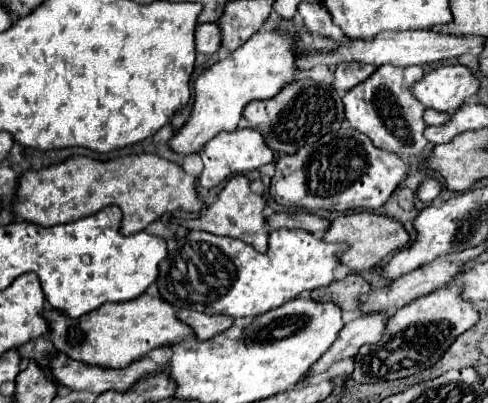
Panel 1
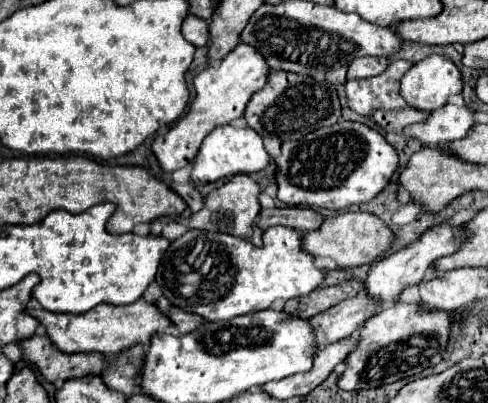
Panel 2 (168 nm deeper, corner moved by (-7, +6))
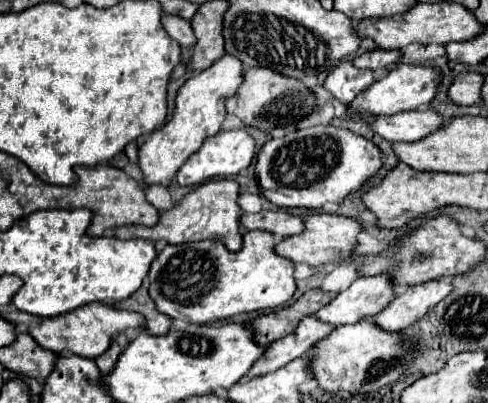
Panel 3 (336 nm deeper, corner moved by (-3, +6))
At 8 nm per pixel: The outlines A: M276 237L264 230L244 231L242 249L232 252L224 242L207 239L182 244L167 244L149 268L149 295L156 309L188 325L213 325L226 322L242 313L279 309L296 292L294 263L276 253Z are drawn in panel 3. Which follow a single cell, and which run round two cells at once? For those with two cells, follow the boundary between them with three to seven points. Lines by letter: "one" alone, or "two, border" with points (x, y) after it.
A: one

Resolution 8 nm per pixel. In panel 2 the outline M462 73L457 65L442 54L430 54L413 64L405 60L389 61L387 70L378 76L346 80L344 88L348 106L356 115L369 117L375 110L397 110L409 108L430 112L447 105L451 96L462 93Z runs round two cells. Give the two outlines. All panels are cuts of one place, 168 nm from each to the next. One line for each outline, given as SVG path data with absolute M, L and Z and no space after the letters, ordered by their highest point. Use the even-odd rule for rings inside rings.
M430 54L420 62L412 63L412 67L404 73L400 80L400 97L409 108L430 112L447 105L451 96L462 93L462 73L457 65L442 54Z
M389 61L387 70L378 76L346 80L343 85L349 108L356 115L365 117L375 113L375 110L404 109L407 105L400 97L400 80L410 67L412 62L409 61Z

